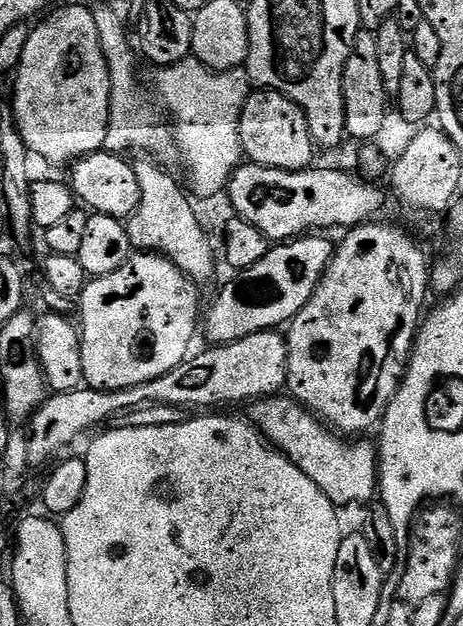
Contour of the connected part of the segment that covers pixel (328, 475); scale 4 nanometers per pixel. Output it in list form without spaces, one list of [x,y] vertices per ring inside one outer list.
[[[263,397],[253,400],[249,404],[250,415],[249,422],[253,423],[259,431],[262,432],[267,443],[271,447],[279,450],[282,454],[287,455],[290,460],[298,466],[301,471],[312,481],[320,490],[331,499],[339,508],[345,509],[349,503],[366,503],[369,504],[370,498],[375,498],[378,491],[378,448],[373,442],[369,443],[369,438],[358,437],[351,441],[341,434],[332,433],[331,428],[323,423],[317,415],[306,410],[297,399],[285,397]]]

